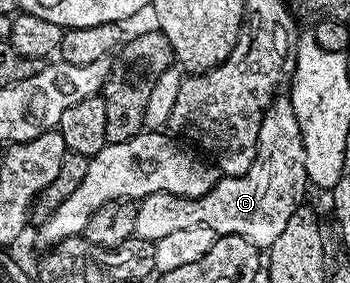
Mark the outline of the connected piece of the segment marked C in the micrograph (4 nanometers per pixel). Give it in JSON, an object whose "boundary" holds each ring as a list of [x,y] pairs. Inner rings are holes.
{"boundary":[[[284,95],[277,96],[271,107],[266,111],[262,119],[262,127],[258,131],[258,147],[256,158],[246,171],[246,175],[237,177],[221,176],[213,189],[204,197],[191,198],[179,197],[173,193],[155,193],[143,198],[136,205],[136,218],[134,219],[134,234],[144,241],[157,241],[166,239],[166,235],[174,231],[182,231],[185,227],[210,227],[218,235],[229,233],[230,235],[242,235],[250,243],[257,247],[270,247],[278,235],[290,223],[290,215],[301,208],[304,197],[304,188],[309,188],[306,171],[306,149],[303,147],[303,135],[299,129],[298,119],[295,117],[294,107],[289,98]]]}

